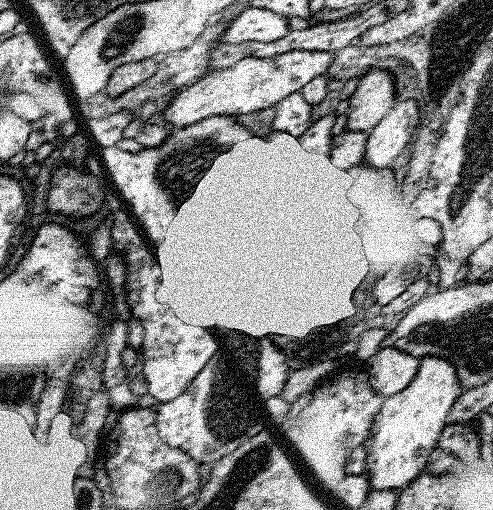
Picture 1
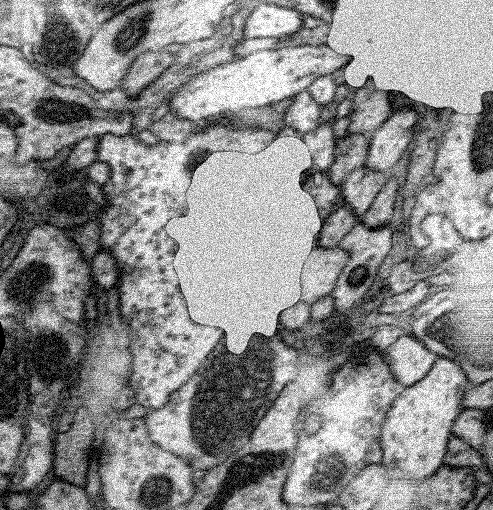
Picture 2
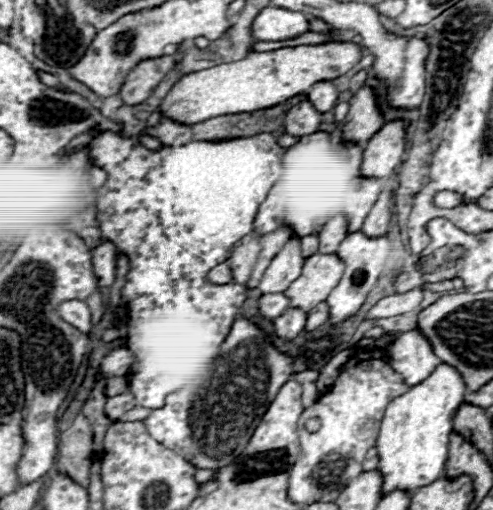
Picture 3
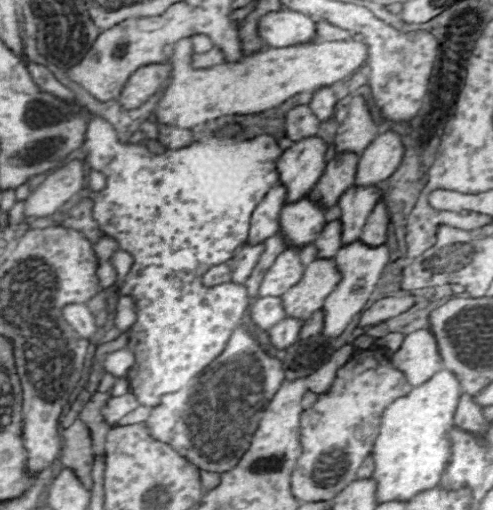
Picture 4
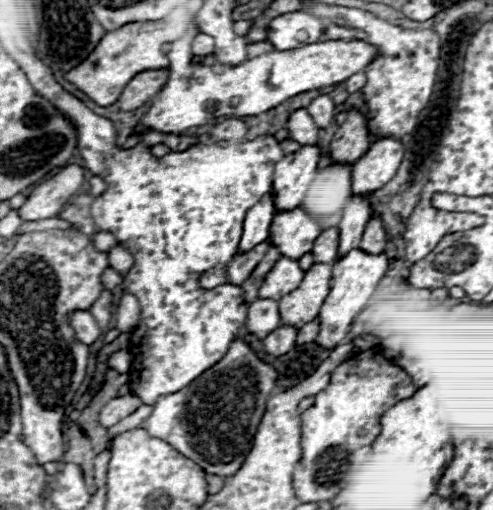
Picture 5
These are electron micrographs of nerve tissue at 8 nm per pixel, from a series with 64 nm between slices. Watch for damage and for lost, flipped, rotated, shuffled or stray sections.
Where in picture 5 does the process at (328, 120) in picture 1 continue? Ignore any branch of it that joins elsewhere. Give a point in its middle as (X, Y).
(294, 173)

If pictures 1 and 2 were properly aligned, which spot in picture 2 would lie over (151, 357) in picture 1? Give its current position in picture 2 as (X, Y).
(139, 365)

